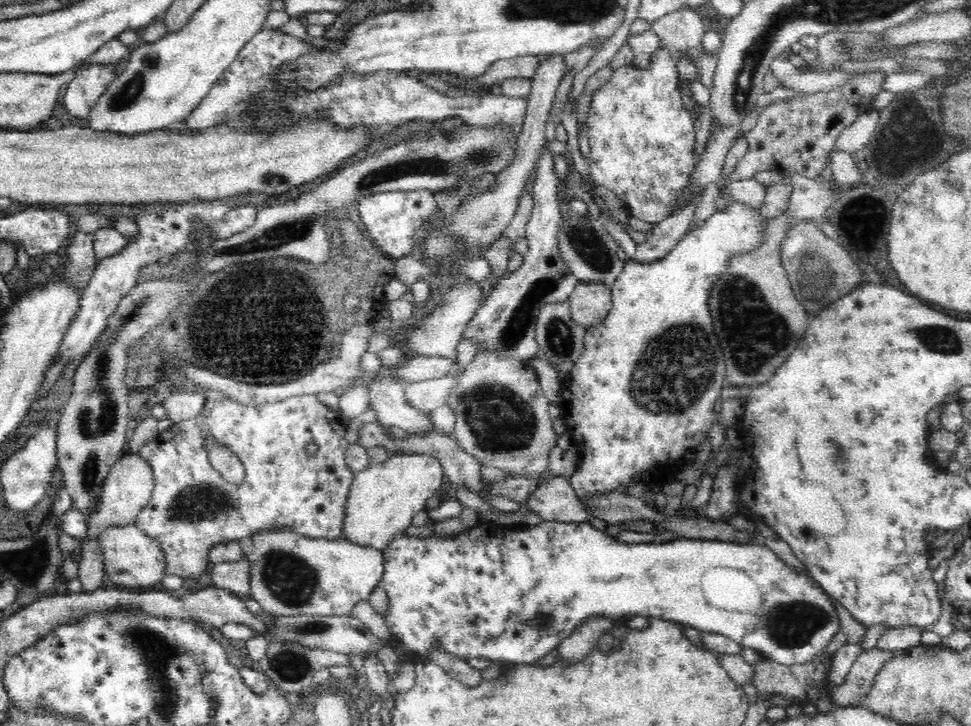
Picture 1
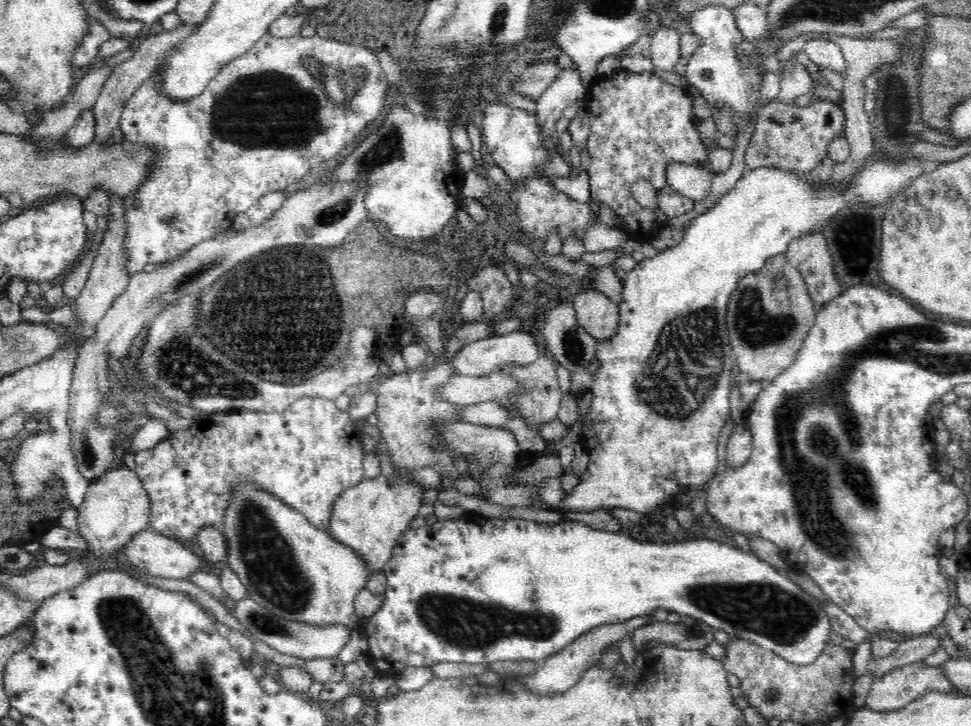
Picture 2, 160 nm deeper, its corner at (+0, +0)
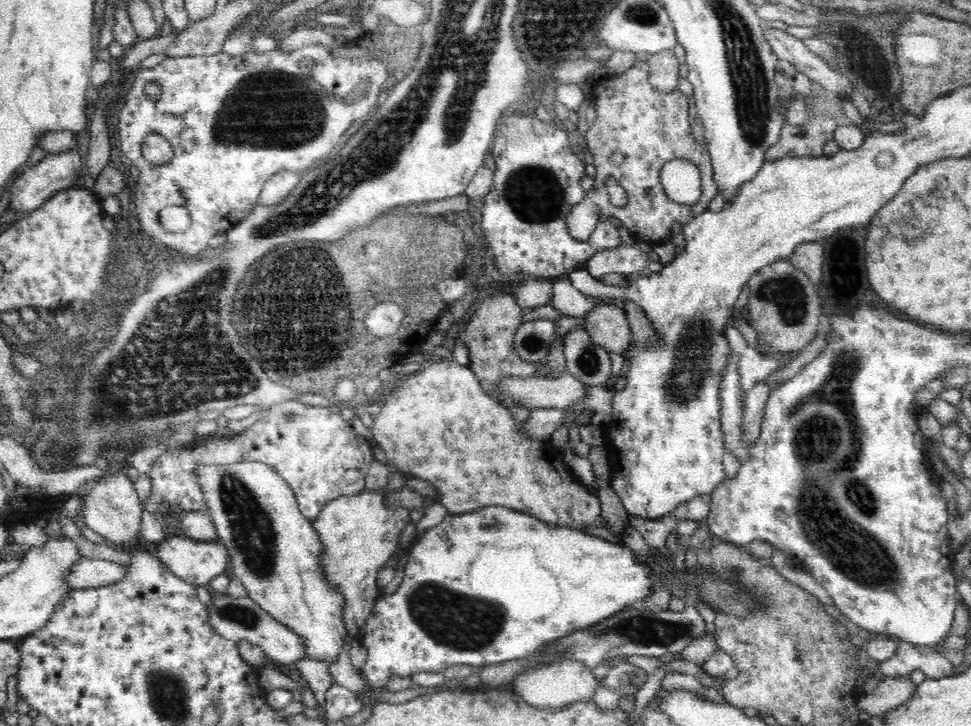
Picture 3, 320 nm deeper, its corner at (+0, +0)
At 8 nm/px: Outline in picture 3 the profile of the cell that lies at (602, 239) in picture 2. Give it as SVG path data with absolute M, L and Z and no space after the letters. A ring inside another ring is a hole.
M622 244L615 250L598 252L586 266L596 282L608 274L642 274L649 272L649 254L641 252L636 244Z

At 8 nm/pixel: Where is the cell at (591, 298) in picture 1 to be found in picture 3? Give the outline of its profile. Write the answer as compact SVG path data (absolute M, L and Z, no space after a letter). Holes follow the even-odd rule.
M599 305L584 318L586 332L594 344L621 355L628 350L633 336L626 312L621 306Z

